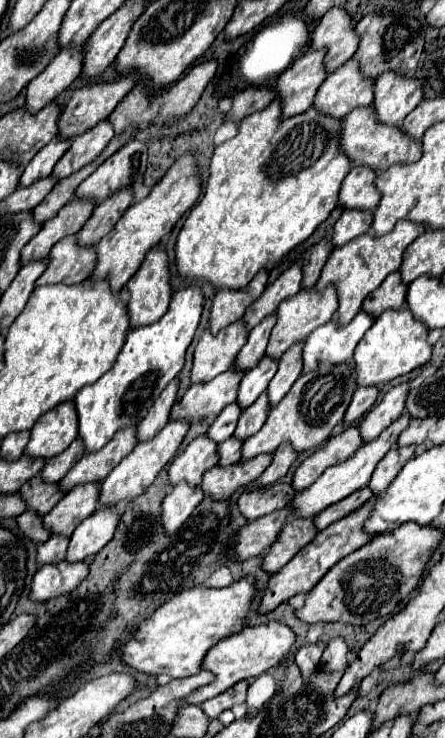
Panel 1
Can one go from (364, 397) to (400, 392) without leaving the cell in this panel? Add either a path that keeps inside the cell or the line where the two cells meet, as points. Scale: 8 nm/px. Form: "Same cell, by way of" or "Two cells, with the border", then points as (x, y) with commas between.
Two cells, with the border (357, 424), (369, 410), (372, 410), (376, 403)

